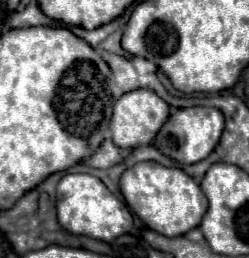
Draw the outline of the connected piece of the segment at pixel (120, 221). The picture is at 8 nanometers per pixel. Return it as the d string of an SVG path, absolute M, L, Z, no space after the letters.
M66 174L56 186L56 212L58 222L64 230L72 234L84 234L102 242L112 242L114 238L128 234L132 230L132 212L118 200L96 176L90 174Z

